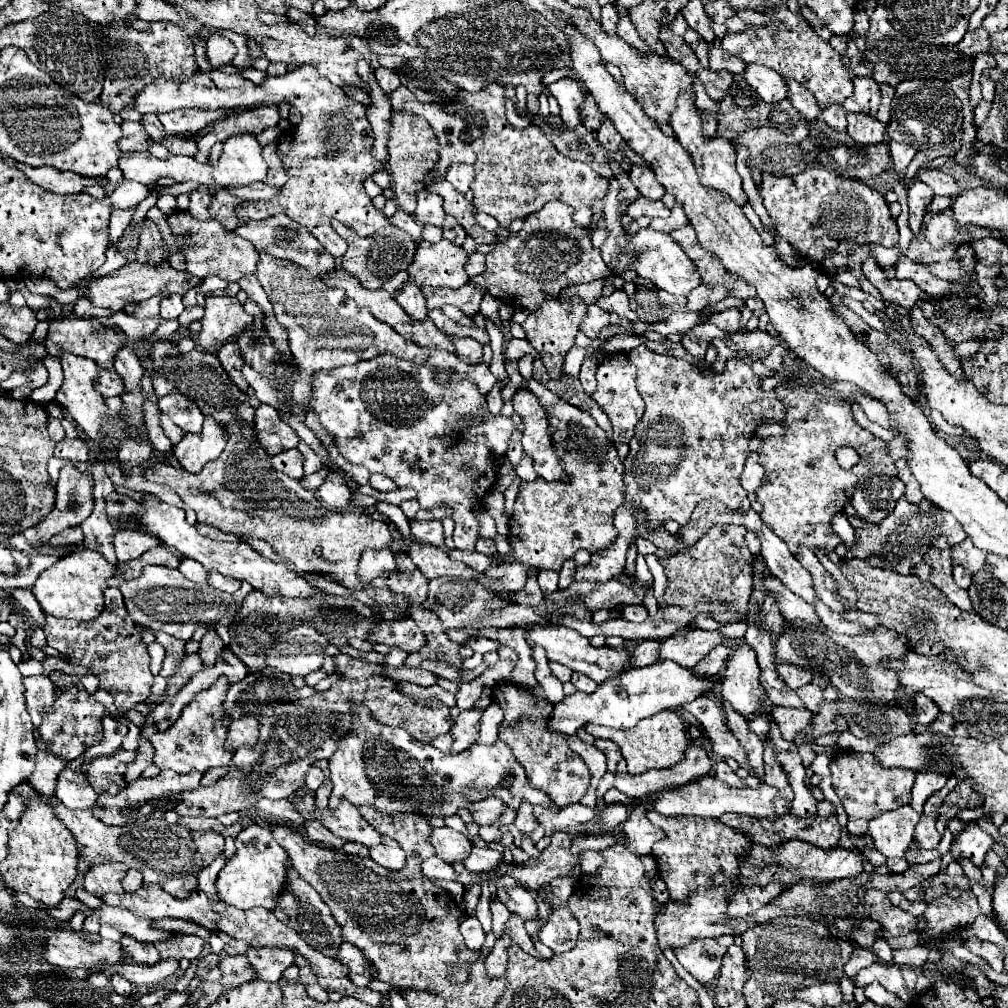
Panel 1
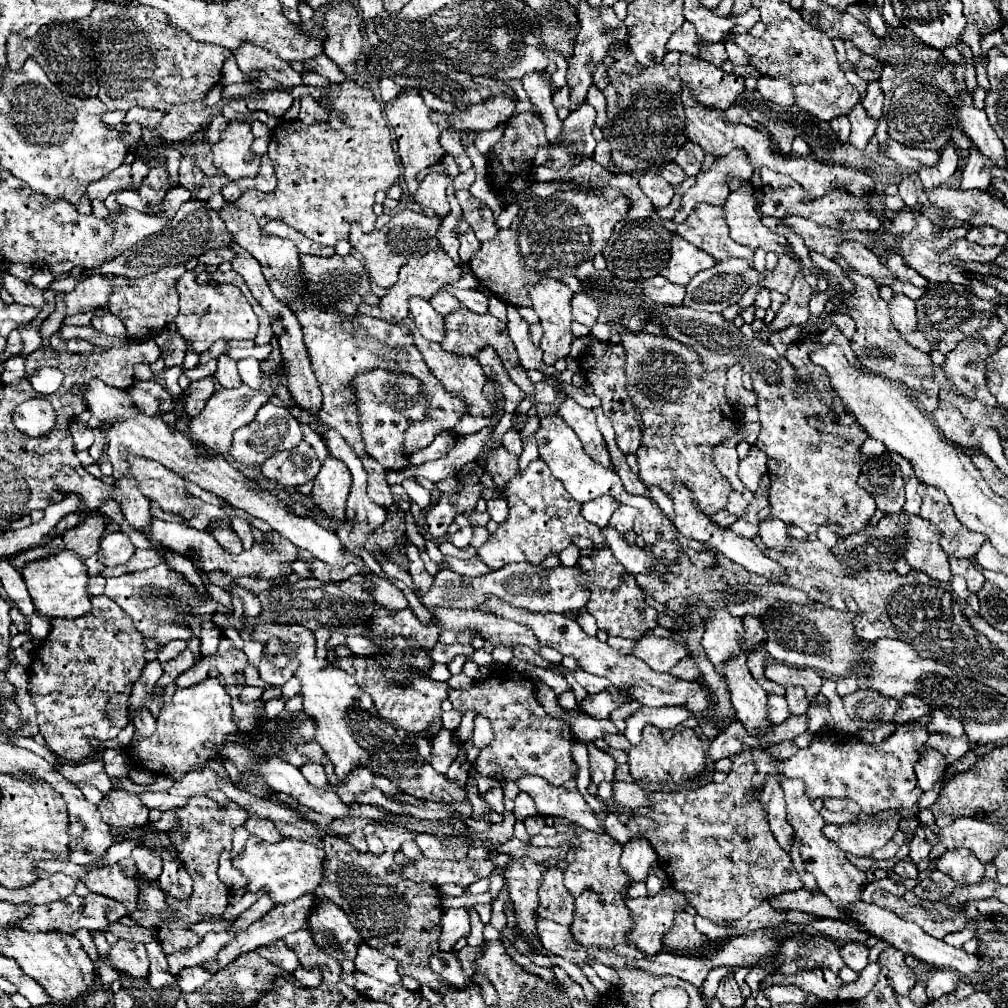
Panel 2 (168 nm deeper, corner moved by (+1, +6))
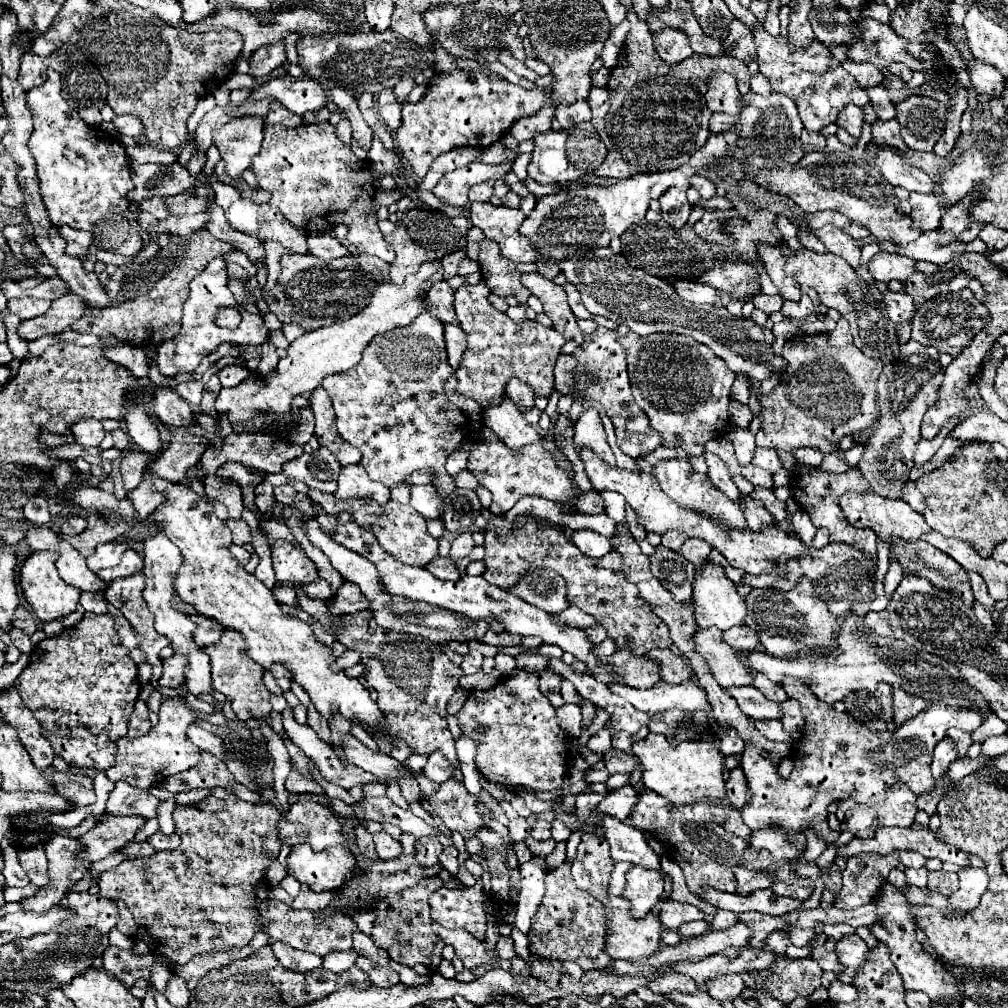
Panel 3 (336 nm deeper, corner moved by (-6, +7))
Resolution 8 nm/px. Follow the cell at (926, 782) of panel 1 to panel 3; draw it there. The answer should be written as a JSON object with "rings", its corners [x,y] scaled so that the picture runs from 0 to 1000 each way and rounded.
{"rings":[[[936,732],[936,734],[928,740],[928,746],[926,746],[926,758],[924,758],[926,772],[932,774],[932,770],[936,768],[936,764],[938,764],[945,754],[949,754],[947,736],[945,736],[943,732]]]}

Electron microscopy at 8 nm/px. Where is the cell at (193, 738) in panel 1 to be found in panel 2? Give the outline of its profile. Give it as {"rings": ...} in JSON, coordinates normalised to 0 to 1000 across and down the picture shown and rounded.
{"rings":[[[212,672],[202,674],[187,684],[177,684],[167,699],[159,703],[153,729],[139,733],[131,739],[131,749],[137,753],[139,761],[153,767],[167,769],[175,775],[190,763],[200,763],[204,755],[214,753],[214,743],[224,735],[226,729],[234,729],[236,721],[230,715],[228,691]]]}

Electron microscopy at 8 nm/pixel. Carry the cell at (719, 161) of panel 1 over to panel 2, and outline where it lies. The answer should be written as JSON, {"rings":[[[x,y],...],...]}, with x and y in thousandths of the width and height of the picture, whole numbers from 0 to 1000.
{"rings":[[[720,178],[724,186],[724,193],[720,195],[718,217],[724,225],[724,235],[744,247],[756,245],[760,249],[768,249],[770,253],[778,253],[778,247],[784,245],[780,235],[766,231],[754,221],[754,213],[748,207],[748,188],[742,180]]]}

